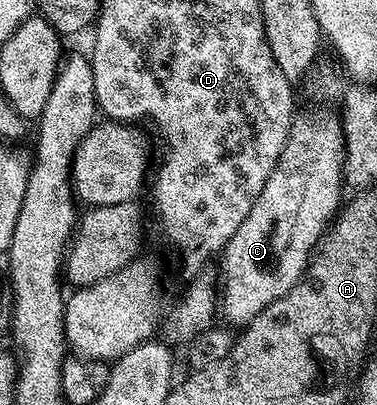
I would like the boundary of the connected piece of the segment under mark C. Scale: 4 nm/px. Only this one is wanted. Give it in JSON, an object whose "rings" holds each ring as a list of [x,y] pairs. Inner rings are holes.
{"rings":[[[306,111],[295,114],[284,149],[276,161],[276,169],[268,173],[256,205],[248,209],[248,217],[240,221],[240,229],[222,248],[222,287],[220,283],[220,315],[231,328],[241,329],[252,322],[259,313],[268,309],[272,301],[287,295],[307,274],[308,264],[322,236],[340,209],[344,192],[346,166],[346,139],[342,135],[342,121],[330,111]]]}

